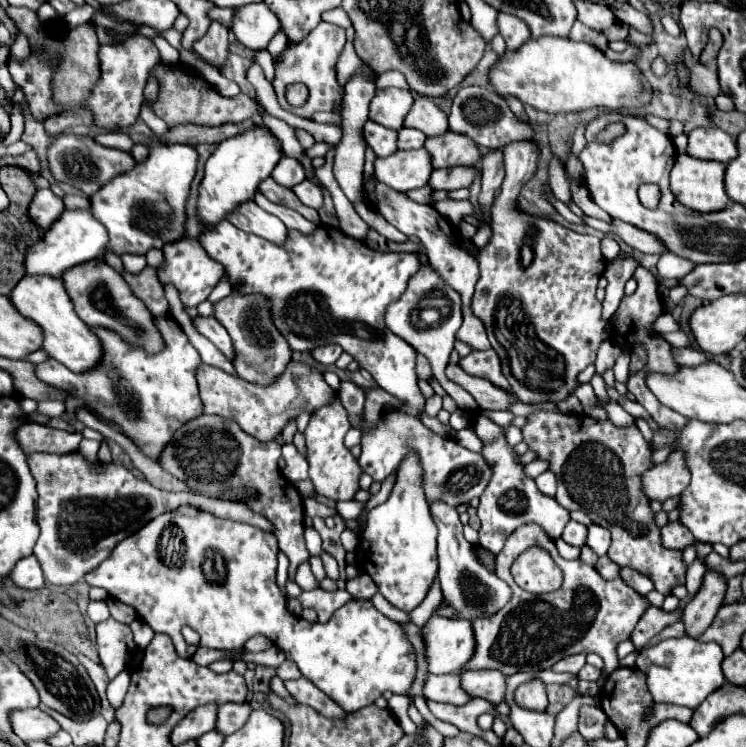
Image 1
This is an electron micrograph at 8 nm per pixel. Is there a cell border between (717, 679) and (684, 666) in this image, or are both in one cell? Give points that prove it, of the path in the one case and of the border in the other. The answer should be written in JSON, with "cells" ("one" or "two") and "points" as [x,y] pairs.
{"cells":"one","points":[[685,672]]}

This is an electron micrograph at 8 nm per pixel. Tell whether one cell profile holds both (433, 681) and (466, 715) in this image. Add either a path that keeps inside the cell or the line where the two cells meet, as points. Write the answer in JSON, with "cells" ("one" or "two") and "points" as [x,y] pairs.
{"cells":"two","points":[[426,700],[462,706],[466,703],[469,703],[473,698]]}

